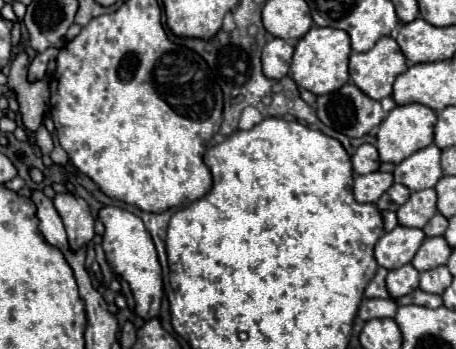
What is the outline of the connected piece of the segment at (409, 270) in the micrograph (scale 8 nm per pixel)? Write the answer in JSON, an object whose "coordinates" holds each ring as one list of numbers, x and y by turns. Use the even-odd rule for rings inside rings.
{"coordinates":[[404,264,400,268,394,268,386,276,386,288,394,300,414,292,418,288,420,272,412,264]]}

